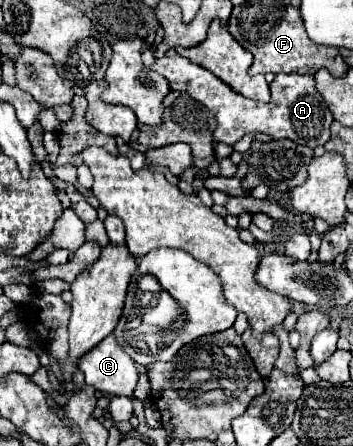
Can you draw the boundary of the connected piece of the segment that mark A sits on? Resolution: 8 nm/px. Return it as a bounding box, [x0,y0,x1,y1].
[141,46,333,149]

